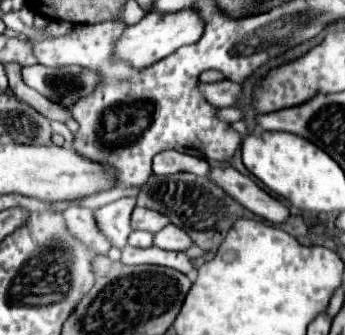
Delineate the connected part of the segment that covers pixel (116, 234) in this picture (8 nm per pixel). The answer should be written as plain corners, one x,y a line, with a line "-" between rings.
120,198
112,204
106,204
94,210
94,218
102,234
114,248
124,248
126,240
132,232
130,228
130,214
136,206
136,198

